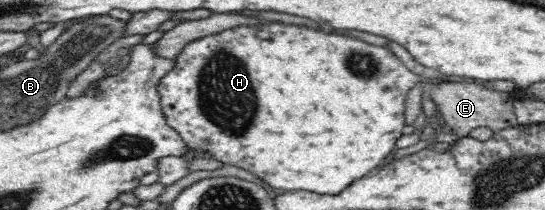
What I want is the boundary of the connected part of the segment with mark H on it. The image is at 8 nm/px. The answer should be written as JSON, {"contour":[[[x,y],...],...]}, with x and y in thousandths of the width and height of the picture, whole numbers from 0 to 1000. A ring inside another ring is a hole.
{"contour":[[[495,105],[495,114],[459,114],[459,124],[433,124],[407,152],[389,157],[345,195],[321,267],[323,295],[286,395],[292,500],[297,514],[303,586],[323,624],[338,686],[352,719],[383,733],[411,781],[459,810],[484,848],[503,895],[521,905],[569,905],[583,924],[620,924],[635,895],[635,876],[664,848],[683,800],[690,800],[719,714],[727,667],[738,638],[741,576],[741,476],[752,419],[771,381],[712,229],[675,210],[646,162],[606,162],[594,143],[576,143],[569,124],[550,114],[521,114],[521,105]]]}

